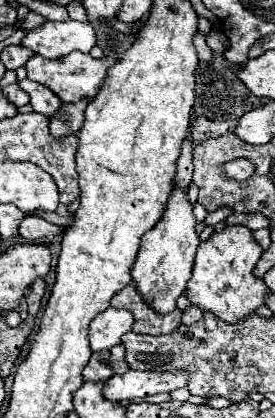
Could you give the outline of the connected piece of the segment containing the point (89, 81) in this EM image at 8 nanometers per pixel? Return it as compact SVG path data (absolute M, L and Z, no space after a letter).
M70 52L62 58L56 60L46 60L42 56L32 56L26 62L26 70L28 70L28 78L34 82L40 82L44 86L48 86L62 102L78 102L80 98L94 98L96 92L100 90L100 86L106 80L106 72L110 66L114 66L118 62L118 58L114 56L102 56L102 58L92 58L90 54L82 54L82 52Z

